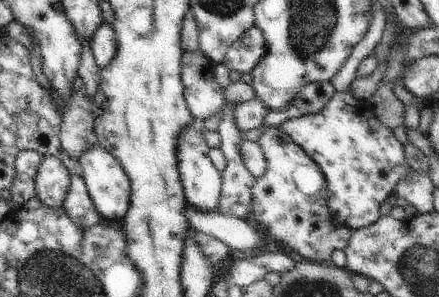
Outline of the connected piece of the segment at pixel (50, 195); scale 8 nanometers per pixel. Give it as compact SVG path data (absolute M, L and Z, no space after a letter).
M57 155L44 157L35 177L35 192L41 203L52 209L63 209L70 178L68 169Z

